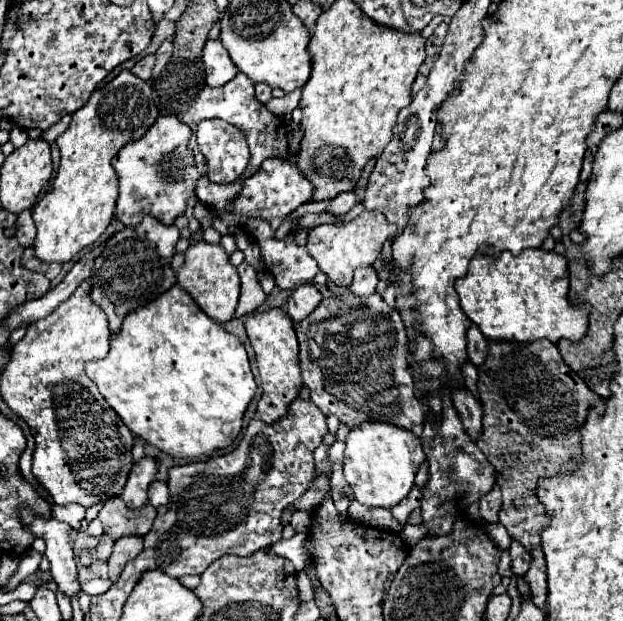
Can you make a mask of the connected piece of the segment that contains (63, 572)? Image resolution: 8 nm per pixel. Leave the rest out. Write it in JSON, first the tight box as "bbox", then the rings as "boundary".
{"bbox":[20,509,80,597],"boundary":[[[20,509],[22,525],[36,537],[42,537],[46,543],[44,555],[50,559],[50,573],[58,583],[58,589],[68,597],[80,591],[80,583],[76,579],[76,561],[74,561],[74,545],[70,541],[72,527],[54,517],[44,519],[36,515],[32,509]]]}

